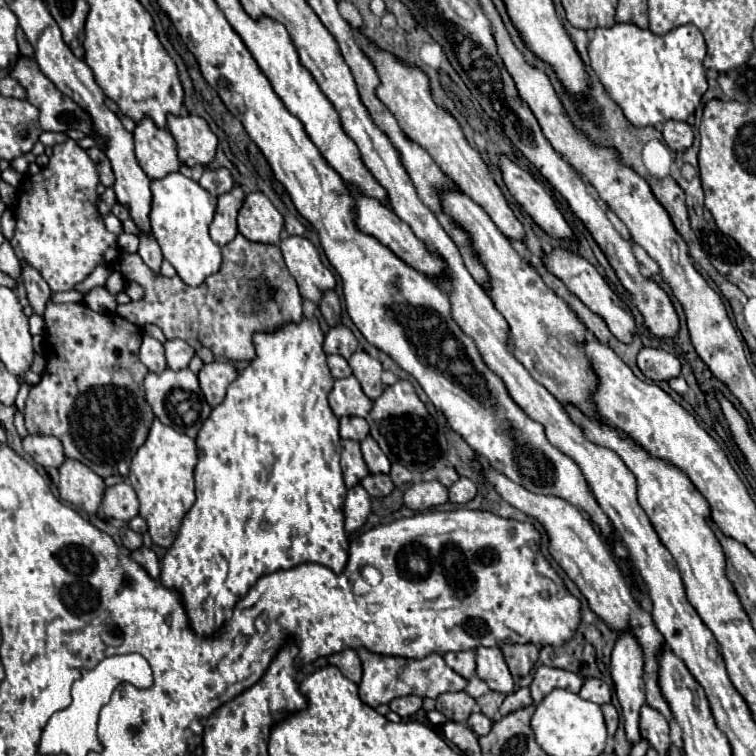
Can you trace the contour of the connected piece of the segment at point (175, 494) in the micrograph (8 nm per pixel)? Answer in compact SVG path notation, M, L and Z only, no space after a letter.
M155 419L147 441L139 447L139 451L133 457L129 481L141 503L139 515L147 521L149 535L153 537L153 543L159 547L169 547L175 541L179 525L195 501L193 483L195 465L197 465L195 441L189 435L179 433L173 427L163 425L159 419Z

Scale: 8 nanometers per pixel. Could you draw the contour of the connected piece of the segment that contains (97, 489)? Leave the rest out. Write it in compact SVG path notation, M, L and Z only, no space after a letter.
M65 457L59 467L59 495L63 501L69 501L77 509L83 509L89 515L95 515L101 497L105 491L105 483L99 475L95 475L81 461Z

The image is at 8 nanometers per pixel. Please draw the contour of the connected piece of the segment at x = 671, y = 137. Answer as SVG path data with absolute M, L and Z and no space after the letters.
M665 121L663 139L673 151L685 151L693 143L693 129L683 121Z

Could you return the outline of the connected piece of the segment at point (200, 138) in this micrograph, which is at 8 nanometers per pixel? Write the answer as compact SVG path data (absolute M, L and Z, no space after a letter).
M169 115L167 129L177 141L181 163L193 167L193 165L209 165L213 161L217 149L217 135L211 131L209 123L203 117Z

